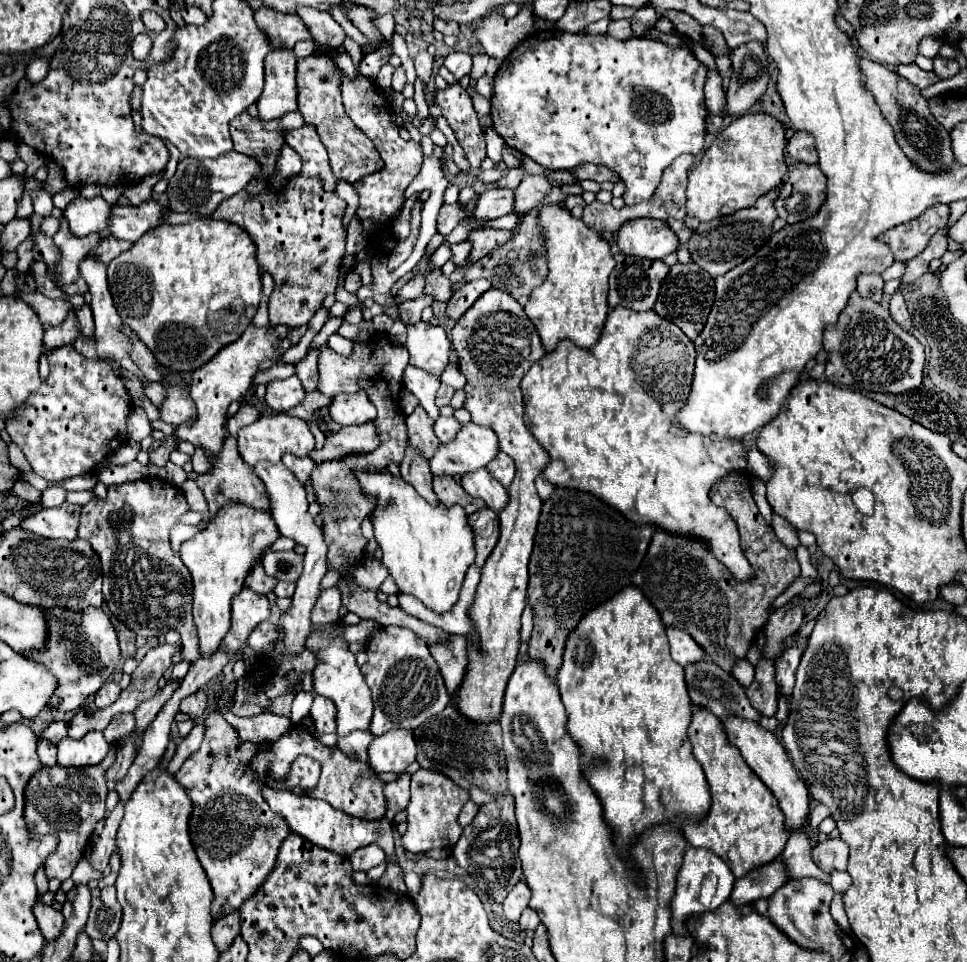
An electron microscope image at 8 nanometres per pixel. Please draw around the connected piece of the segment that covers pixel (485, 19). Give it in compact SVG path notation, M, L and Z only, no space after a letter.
M520 6L520 12L514 20L504 18L500 8L492 8L488 14L472 22L470 28L488 56L504 60L516 48L516 44L520 44L526 36L532 34L532 24L532 10Z

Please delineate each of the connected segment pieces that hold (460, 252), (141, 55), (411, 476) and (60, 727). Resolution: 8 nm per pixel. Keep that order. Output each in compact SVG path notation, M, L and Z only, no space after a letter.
M462 242L458 246L450 246L452 250L452 262L458 268L464 268L468 264L468 254L470 254L470 242Z
M141 33L132 40L132 56L136 60L146 60L150 56L153 40L147 33Z
M414 446L406 448L406 456L400 462L400 476L404 482L412 484L428 504L438 504L436 494L432 492L432 472L428 460Z
M60 720L60 722L52 722L46 730L44 730L44 734L40 736L40 738L46 738L48 742L52 742L52 744L58 744L64 736L66 736L66 726L68 724L68 720Z

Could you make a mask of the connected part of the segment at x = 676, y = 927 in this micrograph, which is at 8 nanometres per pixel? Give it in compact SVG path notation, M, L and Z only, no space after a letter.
M690 846L684 854L684 864L678 872L676 894L672 900L672 934L688 936L688 920L722 906L728 900L732 886L734 886L734 876L730 868L724 862L720 862L720 858L714 852L708 852L706 848Z

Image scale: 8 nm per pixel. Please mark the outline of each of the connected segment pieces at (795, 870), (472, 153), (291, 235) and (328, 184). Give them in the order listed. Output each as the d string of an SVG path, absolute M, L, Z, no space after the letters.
M804 826L796 828L790 834L790 840L780 856L780 860L784 862L784 868L786 868L788 880L800 880L804 876L814 876L824 882L830 882L830 874L822 872L818 868L818 864L812 860L812 848L814 848L814 844Z
M456 82L446 90L436 92L434 106L442 110L442 116L454 130L456 140L464 148L470 166L474 170L480 168L480 162L486 158L486 144L484 144L484 132L480 128L468 92Z
M276 174L266 176L260 184L250 184L244 192L232 196L232 200L224 202L212 214L216 220L234 222L244 228L256 244L258 264L264 272L270 272L274 278L274 292L270 296L270 324L286 324L286 326L302 326L314 316L314 312L322 306L328 294L336 292L340 264L344 256L346 244L346 228L342 226L346 202L336 192L326 192L320 180L300 180L296 178L278 178Z
M304 124L298 130L290 130L286 134L286 144L290 144L304 160L304 166L300 170L302 178L320 176L326 190L336 188L336 176L332 176L328 156L326 156L326 148L320 142L320 138L318 138L318 134L312 126Z

